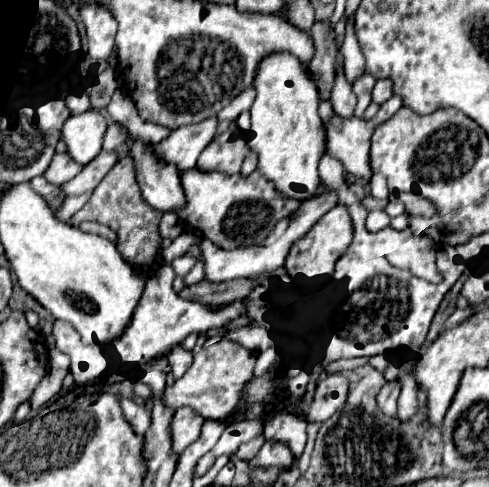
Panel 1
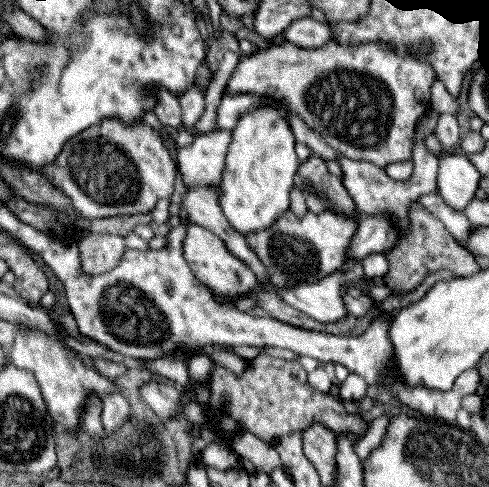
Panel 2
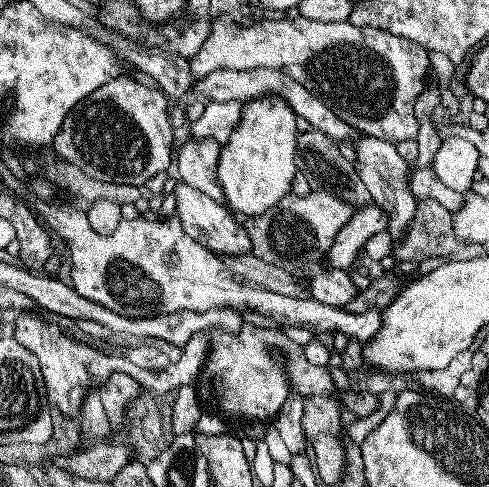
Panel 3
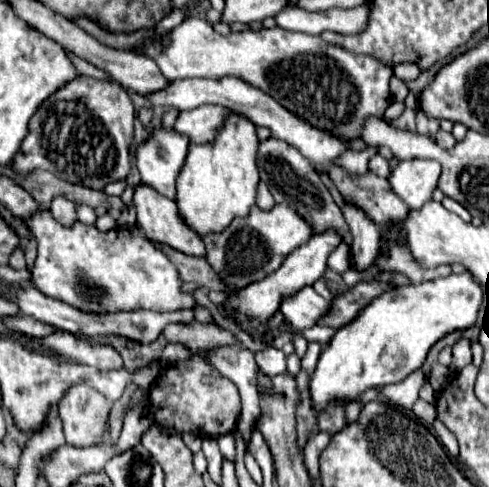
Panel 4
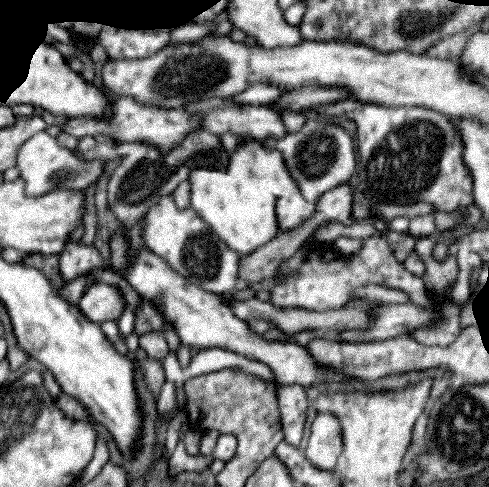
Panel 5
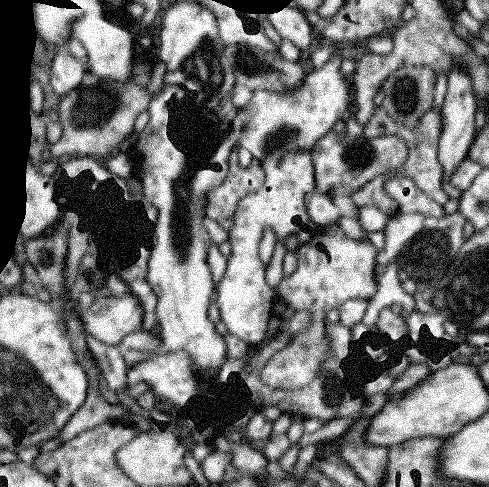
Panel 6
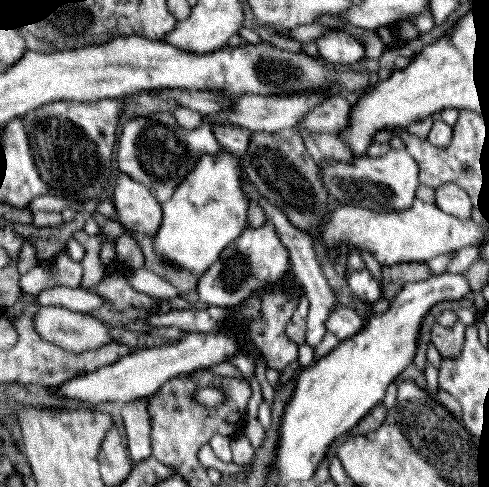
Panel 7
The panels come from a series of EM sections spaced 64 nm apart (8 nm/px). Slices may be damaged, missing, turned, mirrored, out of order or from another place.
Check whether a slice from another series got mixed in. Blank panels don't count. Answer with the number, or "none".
6

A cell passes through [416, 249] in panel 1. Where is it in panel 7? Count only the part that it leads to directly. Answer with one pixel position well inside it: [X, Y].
[40, 219]

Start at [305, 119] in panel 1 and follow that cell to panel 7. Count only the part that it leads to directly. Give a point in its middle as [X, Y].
[209, 211]

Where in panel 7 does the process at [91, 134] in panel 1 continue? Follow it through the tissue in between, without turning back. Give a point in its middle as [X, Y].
[391, 182]

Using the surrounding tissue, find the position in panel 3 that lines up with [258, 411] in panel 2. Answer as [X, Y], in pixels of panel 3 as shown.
[255, 385]

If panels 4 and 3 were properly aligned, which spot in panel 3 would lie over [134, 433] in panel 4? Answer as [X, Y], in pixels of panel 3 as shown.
[179, 426]

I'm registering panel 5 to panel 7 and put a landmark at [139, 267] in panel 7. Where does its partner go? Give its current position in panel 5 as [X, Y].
[300, 257]

